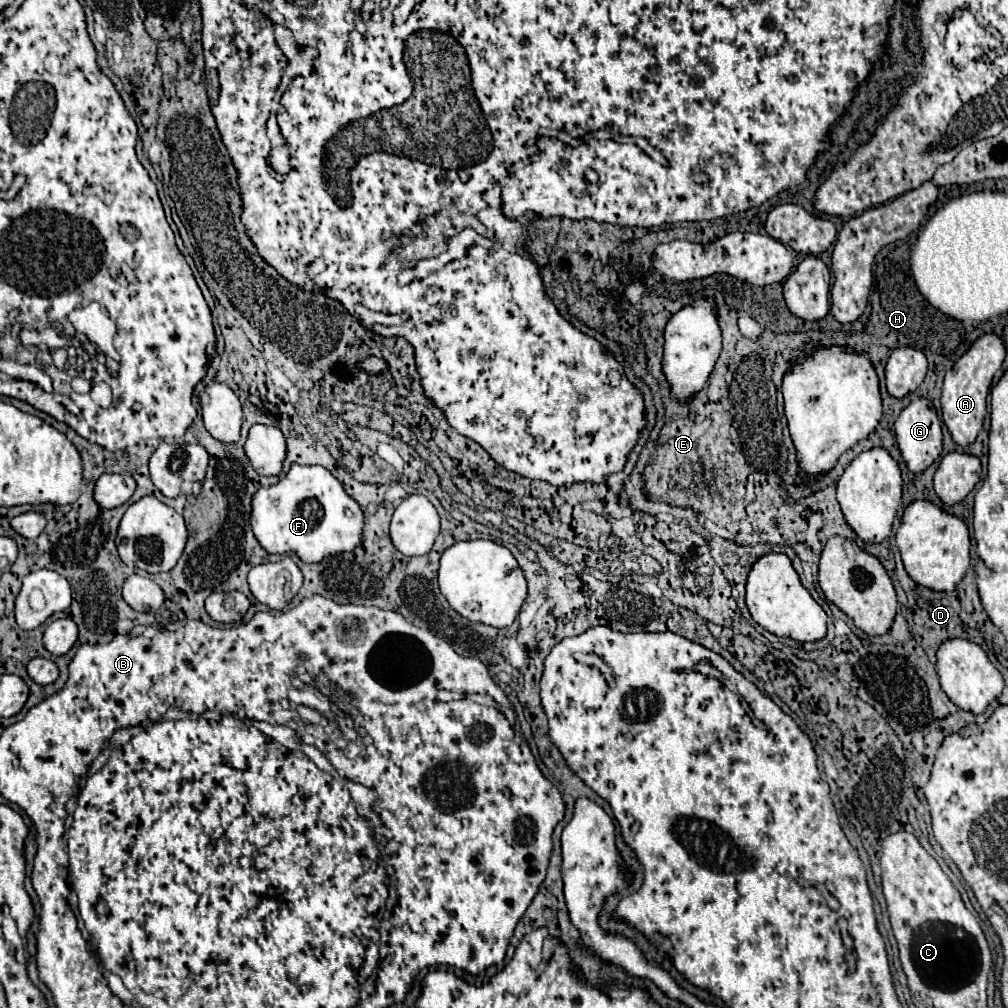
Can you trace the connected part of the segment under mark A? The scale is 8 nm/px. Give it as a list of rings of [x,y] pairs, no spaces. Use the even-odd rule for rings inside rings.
[[[984,334],[980,336],[964,356],[958,358],[958,362],[946,372],[944,388],[942,388],[942,418],[946,428],[950,430],[954,442],[960,446],[972,444],[982,430],[982,422],[986,416],[986,400],[990,392],[990,384],[994,378],[994,372],[1002,366],[1006,358],[1006,346],[1004,340],[998,334]]]

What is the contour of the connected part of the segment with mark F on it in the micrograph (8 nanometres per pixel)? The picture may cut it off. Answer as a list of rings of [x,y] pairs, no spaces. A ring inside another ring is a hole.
[[[292,464],[290,472],[280,478],[278,484],[270,488],[260,488],[256,492],[256,498],[252,500],[252,530],[270,554],[284,554],[294,552],[298,558],[306,564],[322,562],[324,558],[338,556],[342,552],[354,552],[362,544],[362,530],[364,530],[364,512],[360,504],[346,494],[342,484],[324,468],[324,466],[300,466]],[[346,510],[352,512],[352,516],[346,516]]]

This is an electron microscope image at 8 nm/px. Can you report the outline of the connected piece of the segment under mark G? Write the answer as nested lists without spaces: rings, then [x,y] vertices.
[[[916,398],[914,402],[910,402],[896,418],[894,432],[896,432],[902,458],[906,460],[908,468],[916,474],[926,470],[942,454],[942,424],[938,420],[936,408],[932,406],[930,398]]]

